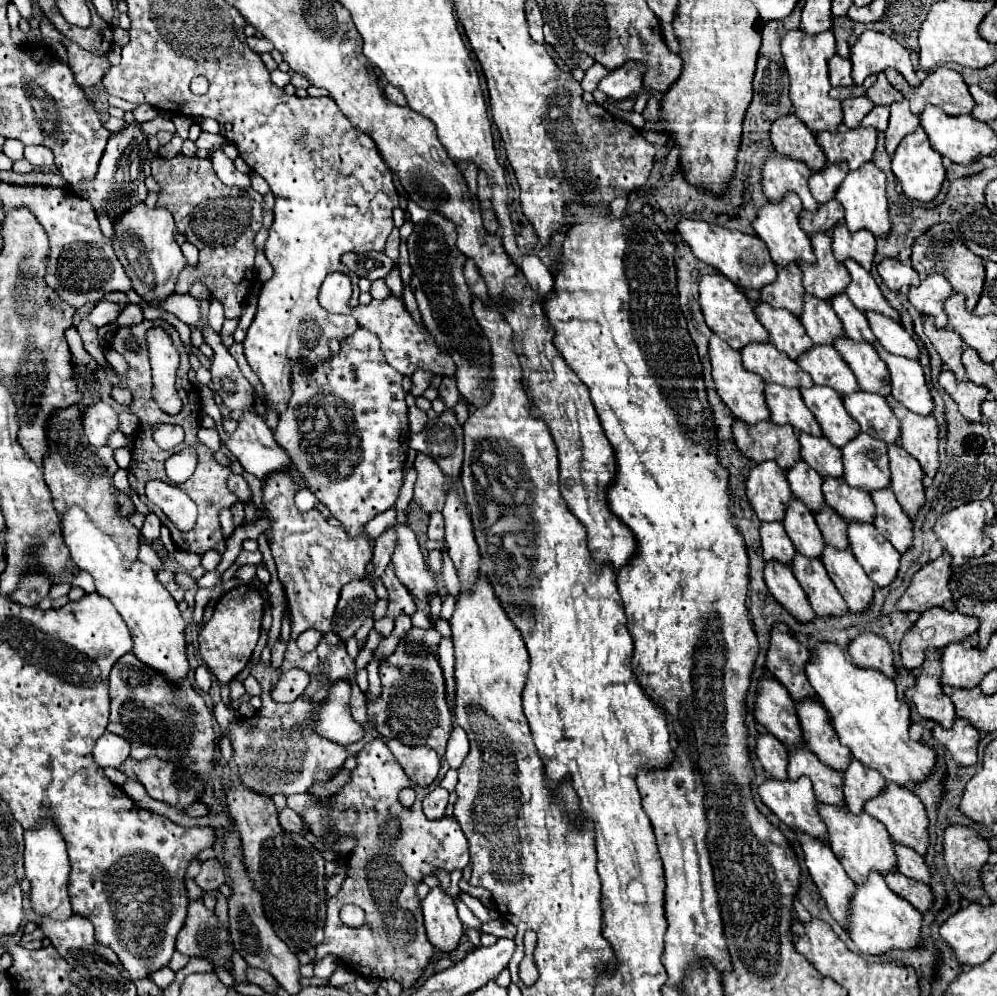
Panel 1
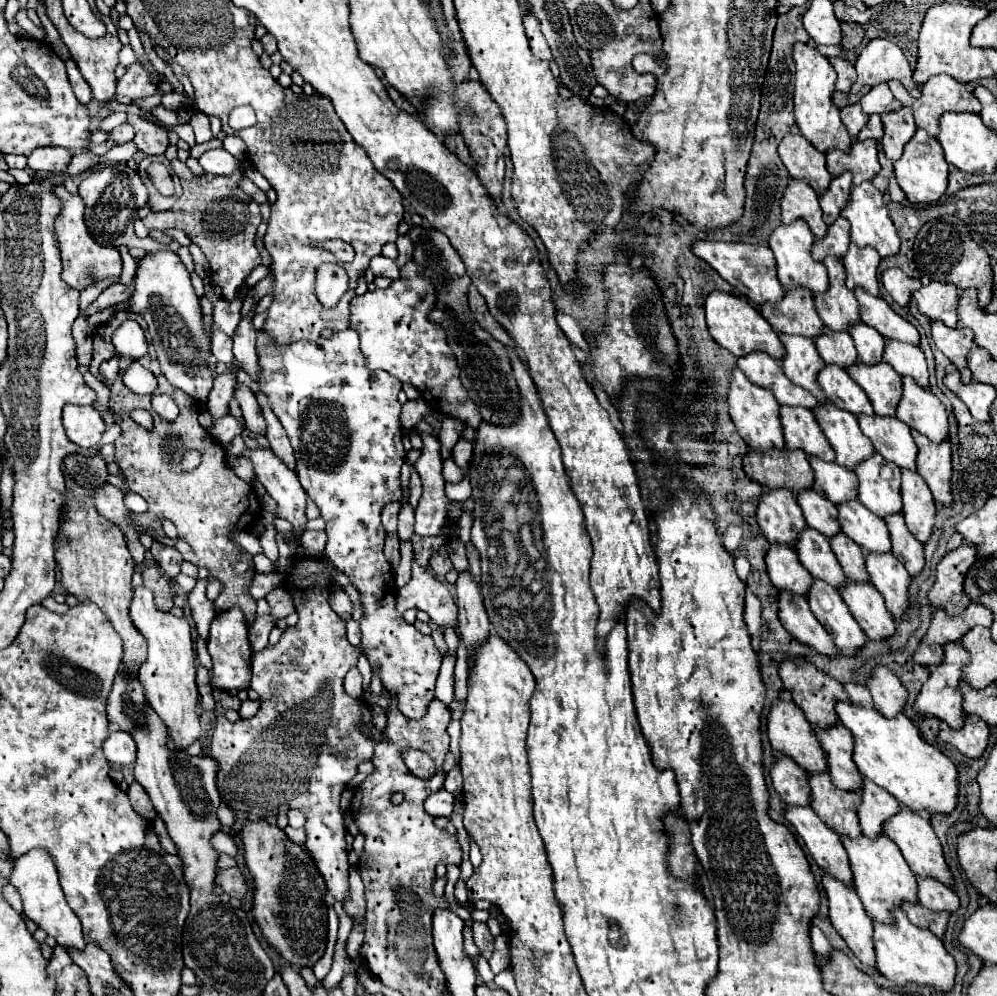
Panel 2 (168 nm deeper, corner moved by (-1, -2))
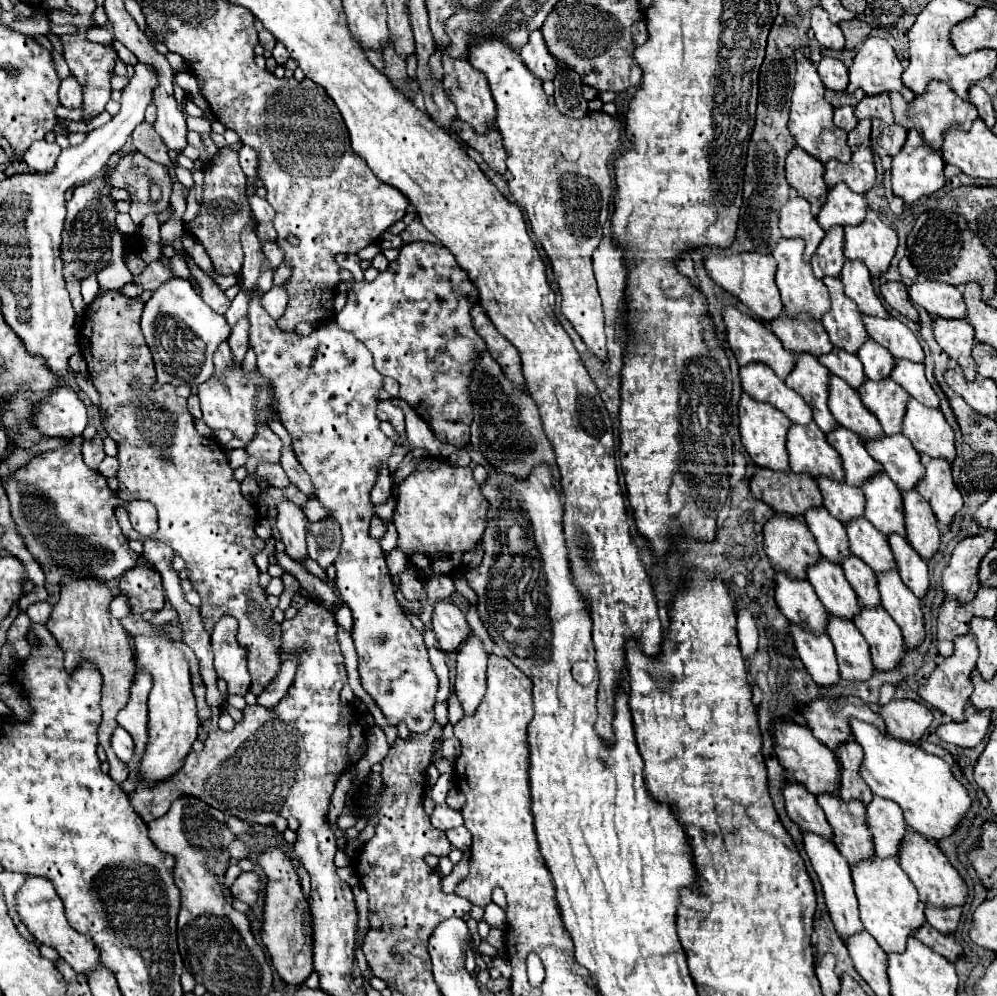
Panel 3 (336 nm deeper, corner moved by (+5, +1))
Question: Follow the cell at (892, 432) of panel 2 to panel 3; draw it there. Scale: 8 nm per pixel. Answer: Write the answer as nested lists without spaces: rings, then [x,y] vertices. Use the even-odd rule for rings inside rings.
[[[894,434],[882,440],[866,442],[864,446],[870,456],[874,456],[884,466],[884,472],[894,480],[898,490],[912,490],[924,478],[920,454],[914,450],[906,436]]]

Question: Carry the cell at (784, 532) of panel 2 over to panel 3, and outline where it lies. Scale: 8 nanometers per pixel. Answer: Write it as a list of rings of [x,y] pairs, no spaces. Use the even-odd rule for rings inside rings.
[[[774,514],[766,522],[764,546],[772,568],[788,578],[806,580],[806,566],[820,554],[806,522],[786,514]]]

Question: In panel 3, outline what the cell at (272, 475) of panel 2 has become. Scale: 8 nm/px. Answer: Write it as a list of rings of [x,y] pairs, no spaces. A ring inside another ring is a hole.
[[[284,500],[280,506],[278,506],[278,516],[276,516],[276,524],[278,524],[278,530],[280,530],[280,536],[282,536],[282,542],[286,546],[286,554],[296,560],[298,564],[302,564],[306,558],[308,558],[308,552],[306,552],[306,540],[304,540],[304,534],[306,534],[306,516],[302,514],[302,510]]]

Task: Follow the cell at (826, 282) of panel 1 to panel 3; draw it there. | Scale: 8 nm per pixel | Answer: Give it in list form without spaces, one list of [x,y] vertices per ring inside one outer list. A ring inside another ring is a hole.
[[[826,276],[822,282],[828,286],[832,298],[832,308],[824,314],[822,326],[828,332],[832,346],[856,354],[862,342],[868,338],[868,332],[862,324],[862,314],[858,306],[844,294],[844,286],[838,278]]]

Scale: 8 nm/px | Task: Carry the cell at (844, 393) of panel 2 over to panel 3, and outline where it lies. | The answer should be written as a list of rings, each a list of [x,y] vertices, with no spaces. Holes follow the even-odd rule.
[[[830,376],[828,406],[836,422],[848,430],[854,430],[854,434],[858,434],[862,440],[878,440],[884,436],[880,422],[862,404],[858,392],[838,376]]]

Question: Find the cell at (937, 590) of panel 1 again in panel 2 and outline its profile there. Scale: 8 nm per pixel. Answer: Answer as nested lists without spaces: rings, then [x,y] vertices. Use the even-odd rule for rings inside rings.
[[[960,545],[946,553],[936,567],[936,581],[928,591],[928,601],[936,609],[944,609],[948,615],[960,615],[968,607],[968,597],[962,589],[964,575],[976,559],[972,545]]]

